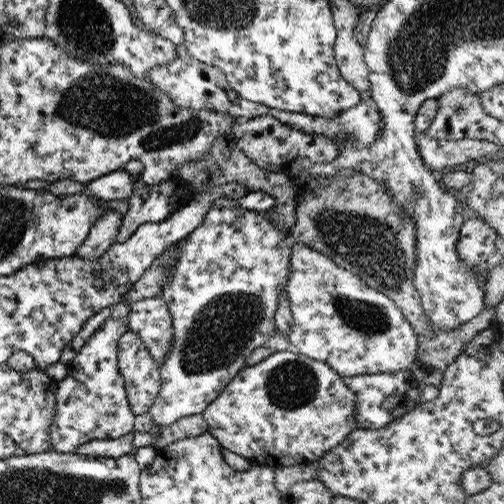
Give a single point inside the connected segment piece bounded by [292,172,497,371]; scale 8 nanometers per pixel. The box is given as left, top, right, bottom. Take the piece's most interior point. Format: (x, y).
(355, 221)

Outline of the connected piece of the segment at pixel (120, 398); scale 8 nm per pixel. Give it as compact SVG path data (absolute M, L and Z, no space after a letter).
M108 318L82 346L76 358L67 364L67 377L56 383L56 413L50 425L52 451L76 454L81 444L94 439L115 439L133 430L135 414L128 404L117 365L118 341L128 330L126 319Z

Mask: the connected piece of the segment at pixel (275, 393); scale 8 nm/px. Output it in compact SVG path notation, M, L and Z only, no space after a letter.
M294 350L275 352L254 366L244 366L216 400L206 407L202 416L206 419L208 431L220 446L256 465L277 469L310 463L322 458L324 453L358 429L354 420L356 394L341 378L326 363L312 360Z

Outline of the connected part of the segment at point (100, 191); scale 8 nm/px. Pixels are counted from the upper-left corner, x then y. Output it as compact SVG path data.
M120 168L91 180L82 193L98 200L120 200L128 199L130 193L138 186L140 184L134 182L132 176Z

